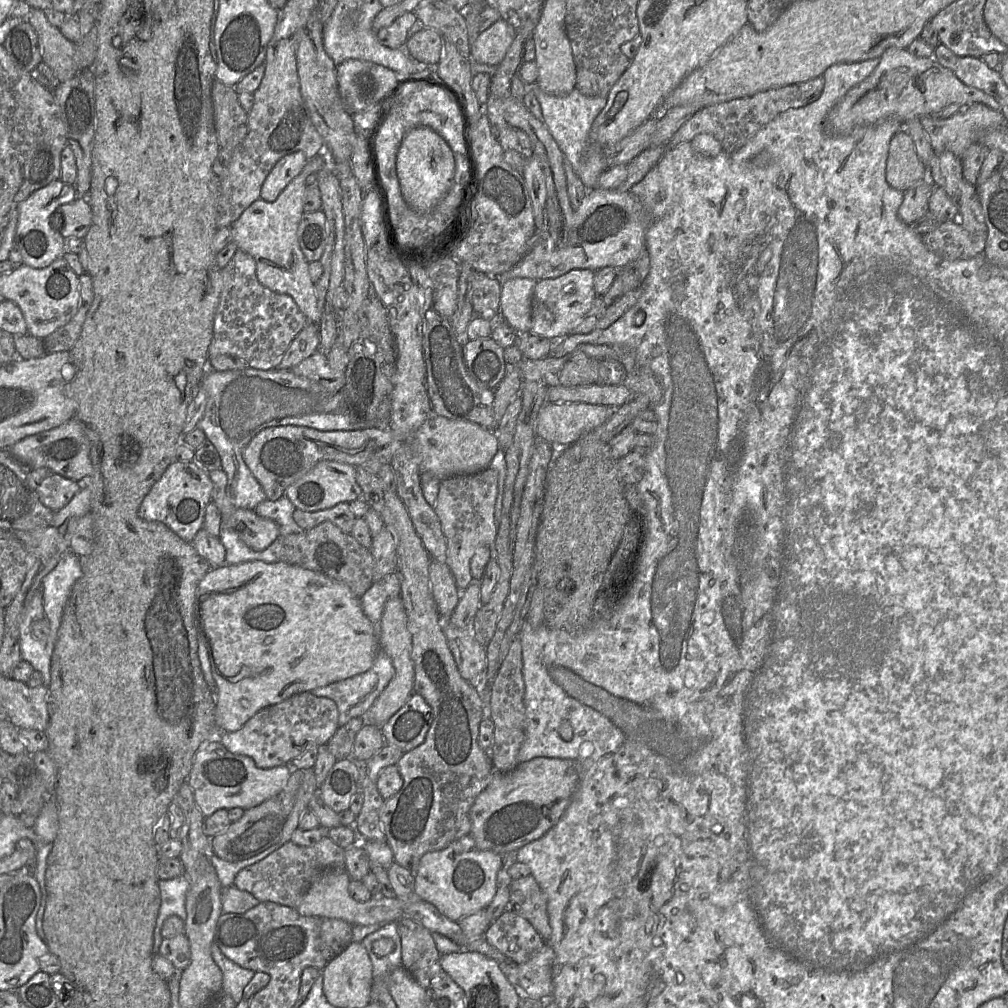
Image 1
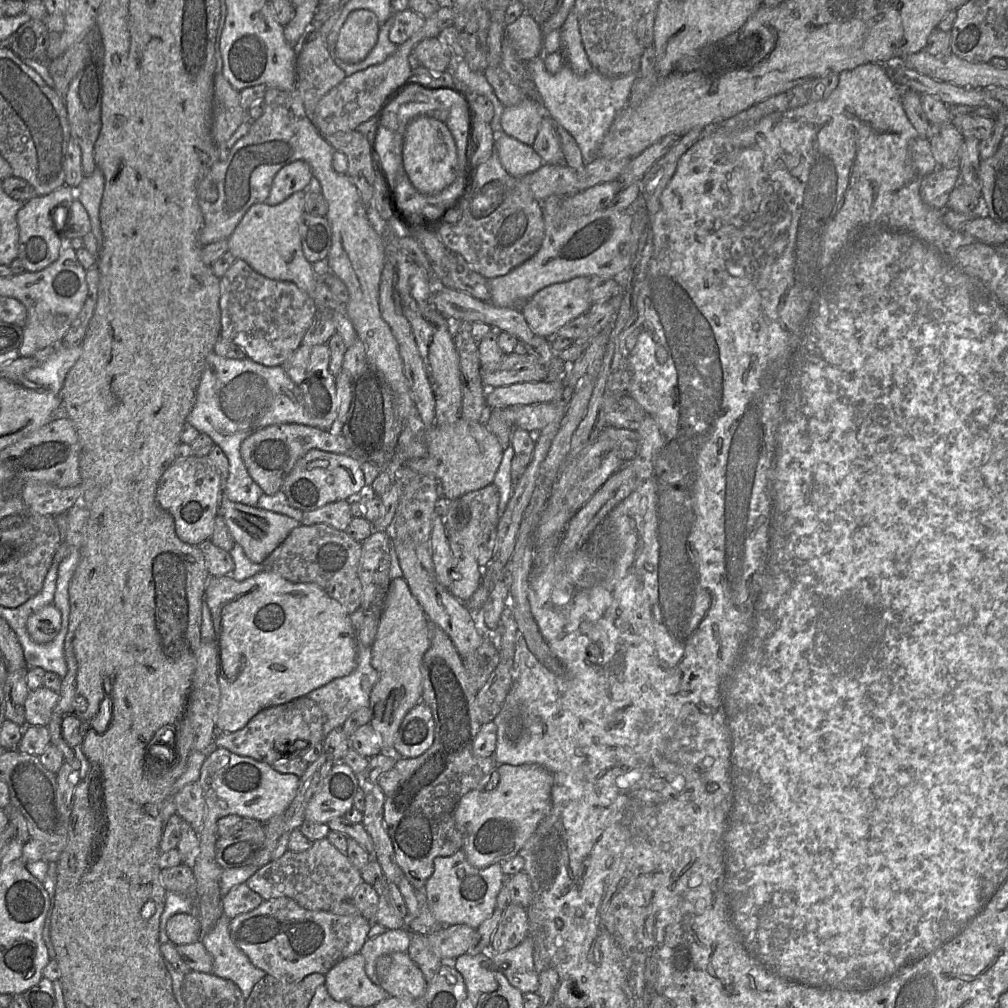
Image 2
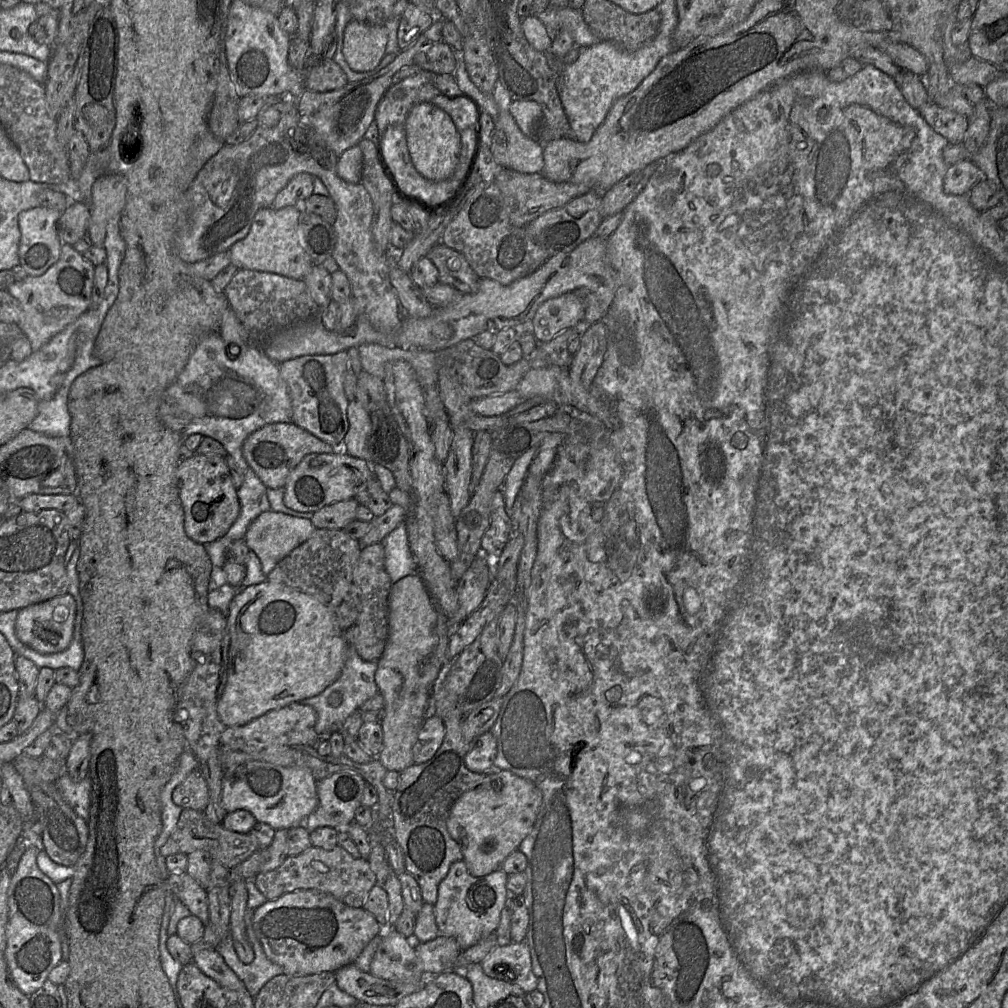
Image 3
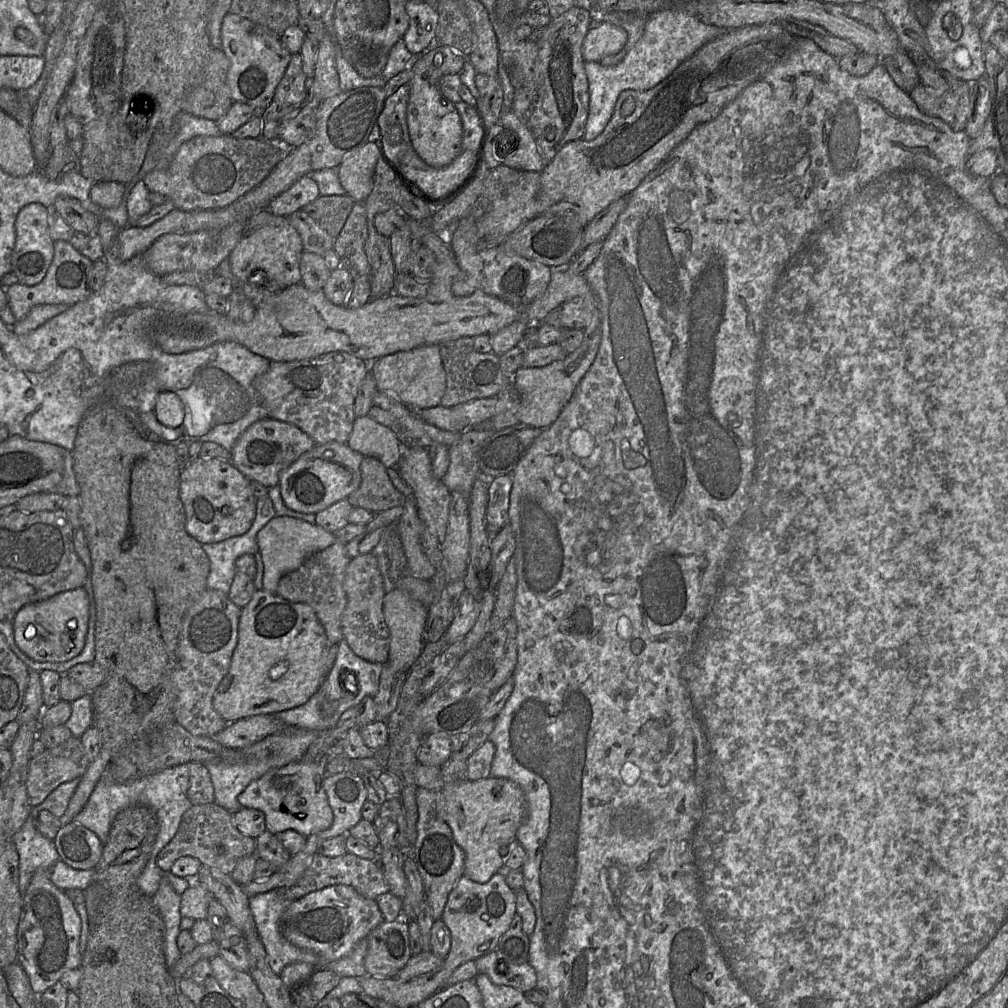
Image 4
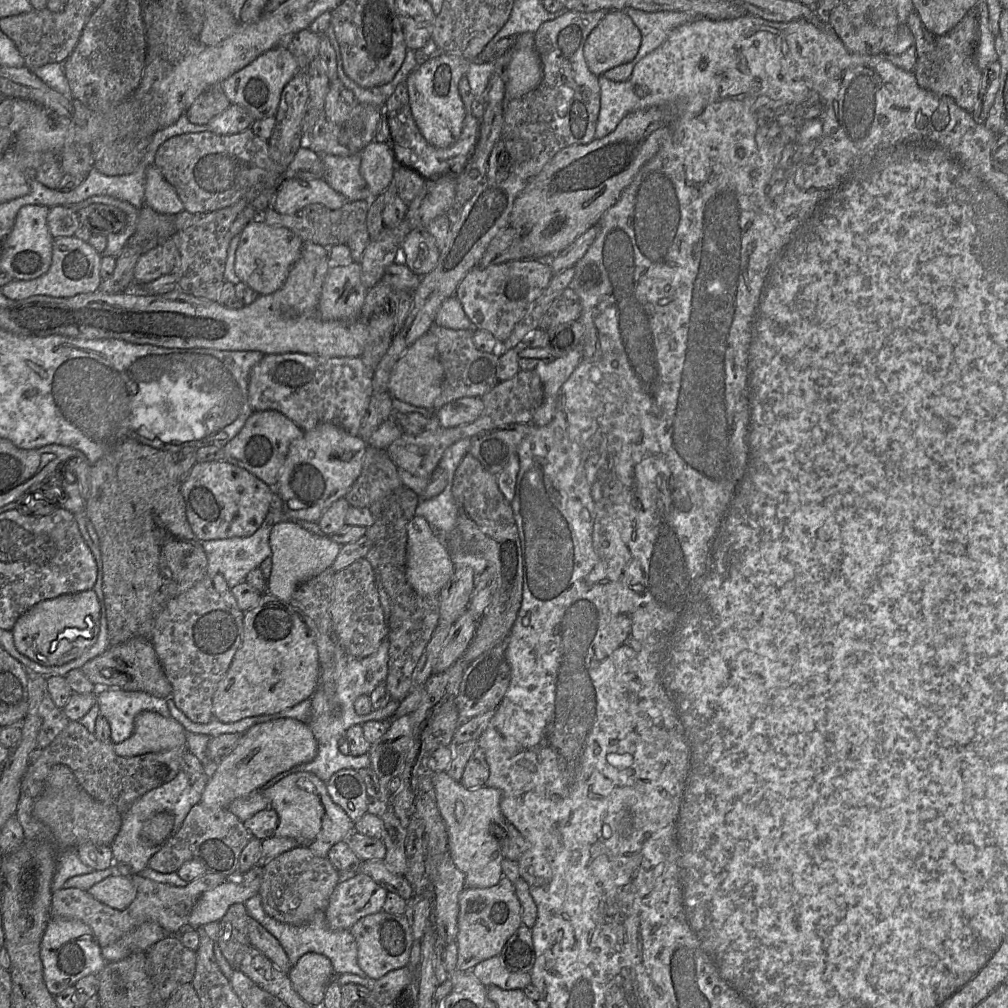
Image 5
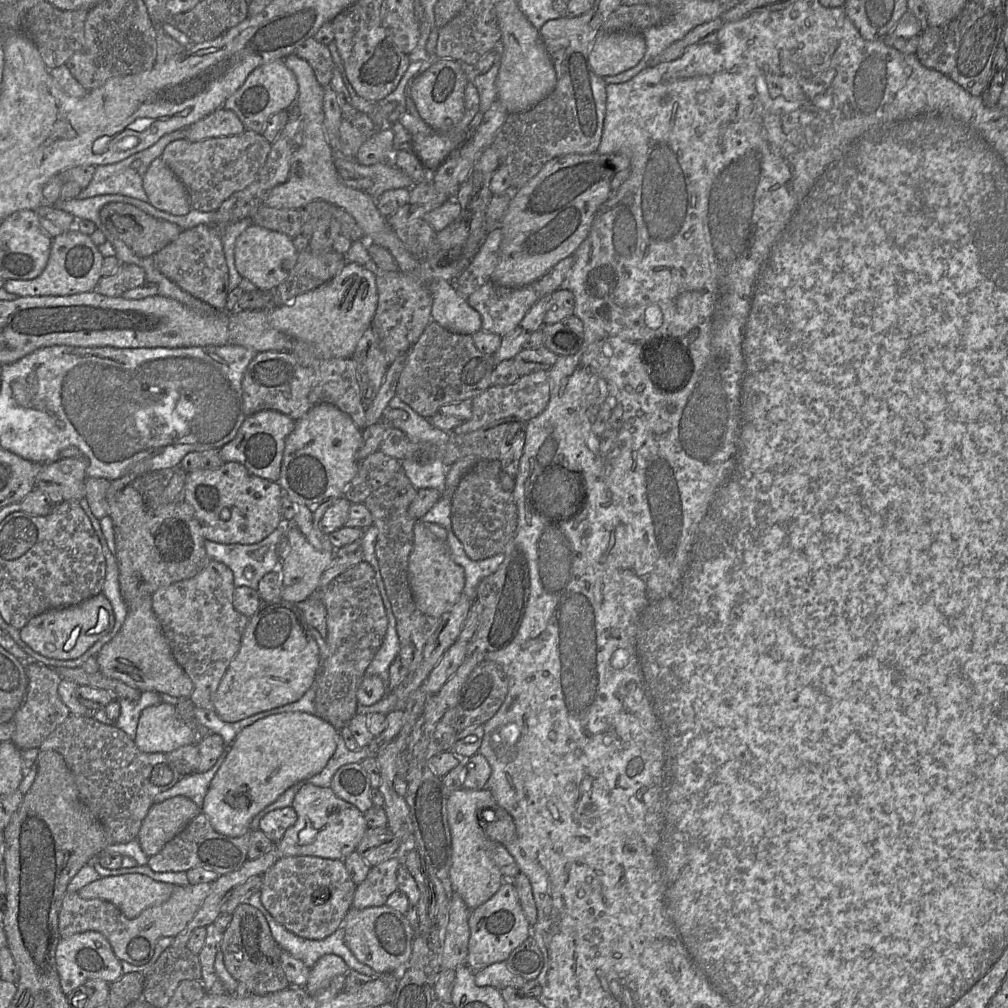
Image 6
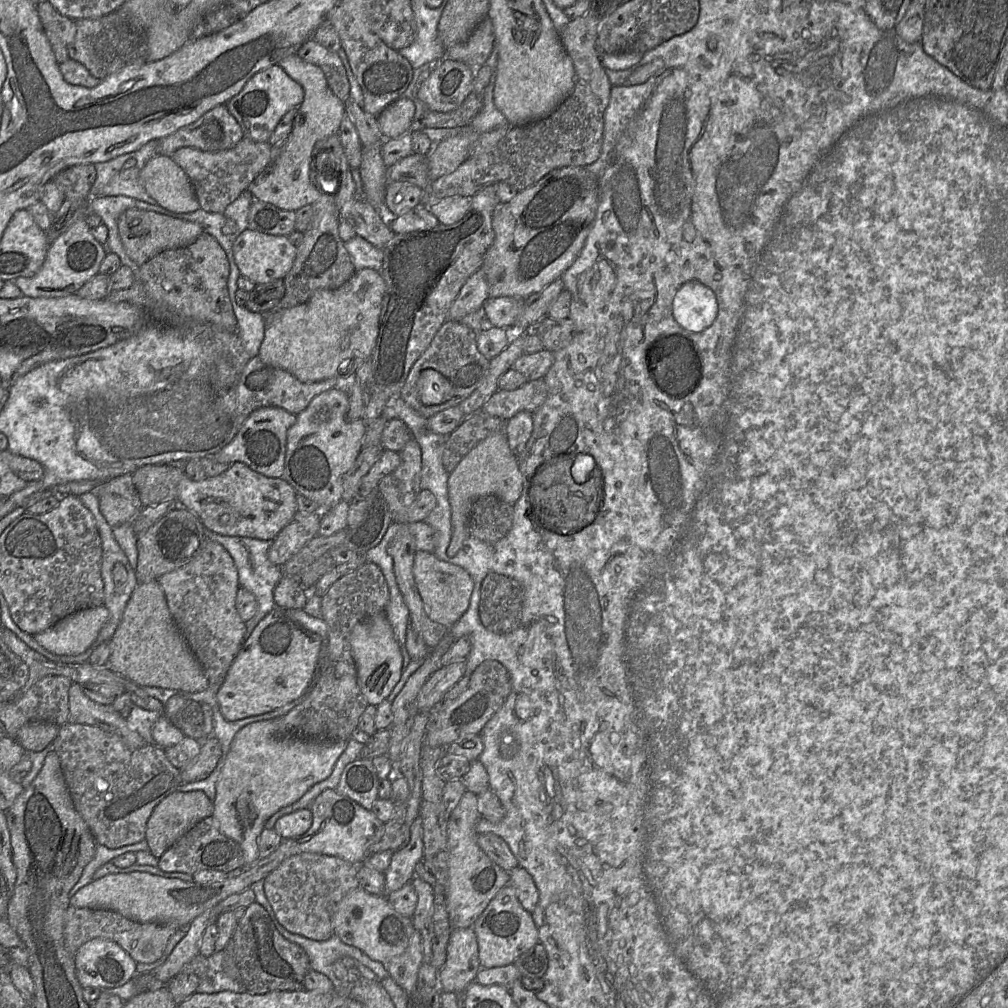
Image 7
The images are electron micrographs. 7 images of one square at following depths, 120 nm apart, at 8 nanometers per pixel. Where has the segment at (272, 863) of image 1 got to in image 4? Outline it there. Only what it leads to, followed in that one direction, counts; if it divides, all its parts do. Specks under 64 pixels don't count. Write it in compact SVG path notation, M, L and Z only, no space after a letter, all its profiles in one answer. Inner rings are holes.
M349 852L338 857L327 857L323 854L316 853L313 856L310 866L293 885L276 889L276 891L284 900L295 901L311 892L333 885L351 886L365 898L374 900L384 893L389 893L389 885L384 879L377 861L363 859Z

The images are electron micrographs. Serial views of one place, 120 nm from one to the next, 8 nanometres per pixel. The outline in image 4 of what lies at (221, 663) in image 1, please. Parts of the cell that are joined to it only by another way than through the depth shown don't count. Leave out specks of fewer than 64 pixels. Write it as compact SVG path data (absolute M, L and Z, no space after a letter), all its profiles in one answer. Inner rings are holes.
M263 589L256 590L250 602L241 609L238 641L227 675L219 684L213 707L228 723L256 715L275 715L305 704L315 695L329 673L328 641L325 630L308 604L294 603Z

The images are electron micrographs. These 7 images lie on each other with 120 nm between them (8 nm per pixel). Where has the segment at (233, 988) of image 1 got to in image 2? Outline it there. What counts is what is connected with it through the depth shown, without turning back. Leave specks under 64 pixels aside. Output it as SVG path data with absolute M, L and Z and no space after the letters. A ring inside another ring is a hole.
M222 915L211 931L202 936L200 941L213 958L212 974L234 982L247 998L253 986L266 976L266 973L254 966L236 946L230 936L230 920Z

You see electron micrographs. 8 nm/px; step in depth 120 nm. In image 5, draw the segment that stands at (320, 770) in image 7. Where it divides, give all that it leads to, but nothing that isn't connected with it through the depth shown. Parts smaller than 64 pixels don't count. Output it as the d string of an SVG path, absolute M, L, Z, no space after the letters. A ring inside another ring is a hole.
M281 718L256 724L244 732L234 750L218 762L218 768L209 779L200 803L211 808L228 808L228 805L233 800L262 789L265 784L278 774L299 764L312 761L317 752L317 741L308 724L304 722L294 718Z

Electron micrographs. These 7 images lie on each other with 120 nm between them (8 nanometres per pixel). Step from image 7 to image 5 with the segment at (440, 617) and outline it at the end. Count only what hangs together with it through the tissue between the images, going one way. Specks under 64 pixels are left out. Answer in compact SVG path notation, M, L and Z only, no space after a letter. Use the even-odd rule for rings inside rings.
M415 515L407 526L406 577L411 587L422 596L438 596L452 577L455 566L447 545L427 520Z

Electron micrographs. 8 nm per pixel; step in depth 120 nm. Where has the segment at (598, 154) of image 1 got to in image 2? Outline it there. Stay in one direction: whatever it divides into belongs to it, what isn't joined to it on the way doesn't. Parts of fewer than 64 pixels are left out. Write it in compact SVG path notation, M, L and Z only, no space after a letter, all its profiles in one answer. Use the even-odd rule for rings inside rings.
M543 49L538 57L527 62L531 78L548 115L571 134L585 164L590 163L598 157L600 144L616 115L627 105L637 73L609 78L592 69L585 75L577 75L568 63L560 71L550 73L544 63L548 55Z

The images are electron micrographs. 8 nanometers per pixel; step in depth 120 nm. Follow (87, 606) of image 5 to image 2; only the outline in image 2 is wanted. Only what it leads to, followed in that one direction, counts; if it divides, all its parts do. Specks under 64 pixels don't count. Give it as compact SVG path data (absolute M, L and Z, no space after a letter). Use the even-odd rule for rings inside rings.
M47 605L27 620L26 627L30 638L39 644L51 642L61 629L61 613L53 605Z

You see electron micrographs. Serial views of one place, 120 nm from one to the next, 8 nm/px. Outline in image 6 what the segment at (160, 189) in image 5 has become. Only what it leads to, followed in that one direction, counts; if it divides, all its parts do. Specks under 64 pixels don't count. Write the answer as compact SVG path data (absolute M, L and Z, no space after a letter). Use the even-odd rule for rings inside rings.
M160 157L154 159L145 172L143 189L148 202L158 210L186 215L192 209L184 185Z

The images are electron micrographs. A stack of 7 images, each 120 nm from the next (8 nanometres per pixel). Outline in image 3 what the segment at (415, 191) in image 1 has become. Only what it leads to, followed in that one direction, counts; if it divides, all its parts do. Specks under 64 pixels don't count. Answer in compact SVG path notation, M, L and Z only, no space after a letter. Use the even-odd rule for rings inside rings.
M431 102L414 105L407 115L405 131L411 160L423 177L431 181L442 181L453 174L459 161L460 134L444 110Z

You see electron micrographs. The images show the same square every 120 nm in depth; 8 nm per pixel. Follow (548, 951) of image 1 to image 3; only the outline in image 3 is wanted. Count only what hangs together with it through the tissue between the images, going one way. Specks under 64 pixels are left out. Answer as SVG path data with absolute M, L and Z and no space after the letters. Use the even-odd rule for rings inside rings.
M525 941L495 946L480 964L487 976L518 985L526 994L537 989Z

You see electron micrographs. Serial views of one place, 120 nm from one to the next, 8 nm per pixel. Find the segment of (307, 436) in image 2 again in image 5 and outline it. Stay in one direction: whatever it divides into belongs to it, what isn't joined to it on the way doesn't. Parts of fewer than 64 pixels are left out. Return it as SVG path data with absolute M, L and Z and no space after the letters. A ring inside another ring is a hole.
M273 410L254 412L242 430L223 448L224 460L247 470L274 488L278 484L289 446L303 434L304 431L296 423L280 412Z

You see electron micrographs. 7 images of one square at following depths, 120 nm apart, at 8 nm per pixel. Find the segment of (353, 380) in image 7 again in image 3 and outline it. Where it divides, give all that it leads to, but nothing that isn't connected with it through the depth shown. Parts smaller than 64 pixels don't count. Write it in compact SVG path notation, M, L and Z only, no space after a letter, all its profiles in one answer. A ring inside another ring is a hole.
M341 351L331 355L306 355L278 364L291 397L292 422L334 448L341 448L349 430L344 380L349 354Z

